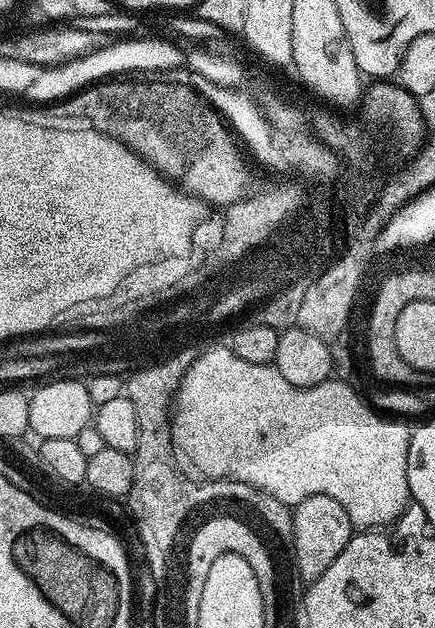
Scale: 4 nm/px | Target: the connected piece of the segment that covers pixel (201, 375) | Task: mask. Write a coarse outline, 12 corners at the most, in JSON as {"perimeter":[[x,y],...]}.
{"perimeter":[[227,345],[187,369],[172,431],[280,503],[354,528],[411,502],[411,427],[349,381],[296,387]]}

